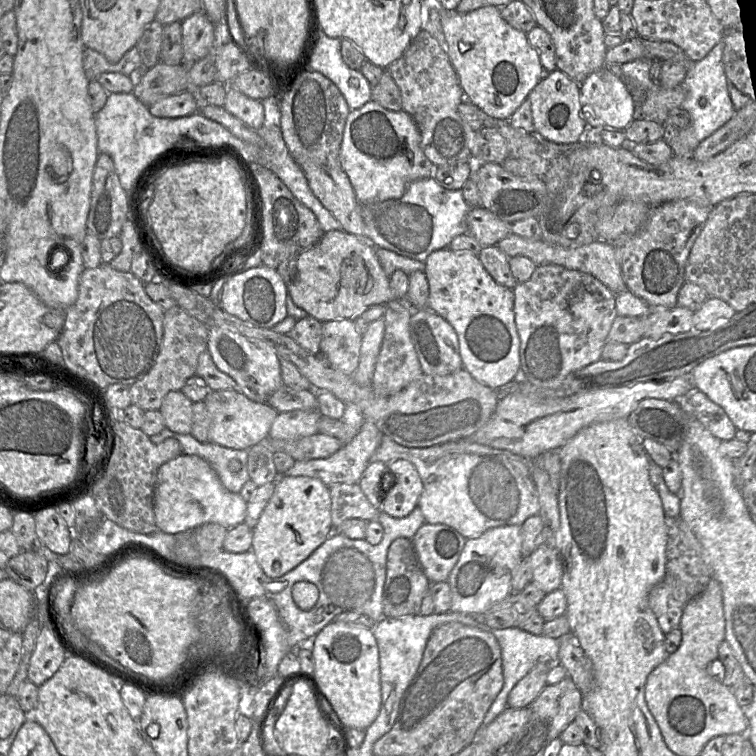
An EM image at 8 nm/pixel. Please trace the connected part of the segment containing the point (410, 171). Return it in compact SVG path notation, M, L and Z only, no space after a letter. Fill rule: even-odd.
M373 100L350 111L339 161L361 205L398 199L411 182L432 177L436 168L421 149L421 134L414 119L403 109L391 111Z

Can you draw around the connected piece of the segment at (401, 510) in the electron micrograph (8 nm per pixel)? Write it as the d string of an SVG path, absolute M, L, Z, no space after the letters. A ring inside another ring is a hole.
M404 459L386 463L386 480L381 488L385 500L381 510L391 517L403 518L418 505L423 484L415 466Z

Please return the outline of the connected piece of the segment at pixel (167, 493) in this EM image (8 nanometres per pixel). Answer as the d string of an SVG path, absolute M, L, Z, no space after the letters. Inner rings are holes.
M181 454L164 463L157 471L154 490L154 517L158 529L162 532L176 534L193 530L206 523L217 523L229 529L244 523L246 512L247 502L240 493L228 491L210 464L199 456Z

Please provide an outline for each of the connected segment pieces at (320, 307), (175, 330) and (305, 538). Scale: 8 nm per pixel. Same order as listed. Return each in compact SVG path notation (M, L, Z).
M344 230L324 233L316 245L302 252L296 262L295 275L287 286L293 302L320 322L355 320L370 307L386 305L396 300L391 289L390 277L385 274L377 258L376 247L365 238L349 234Z
M178 305L164 313L163 338L158 358L152 369L130 386L133 405L144 411L159 410L170 391L181 391L186 381L196 375L198 358L207 350L209 328Z
M279 475L274 492L253 528L252 551L270 578L278 578L306 560L334 532L329 487L307 476Z

